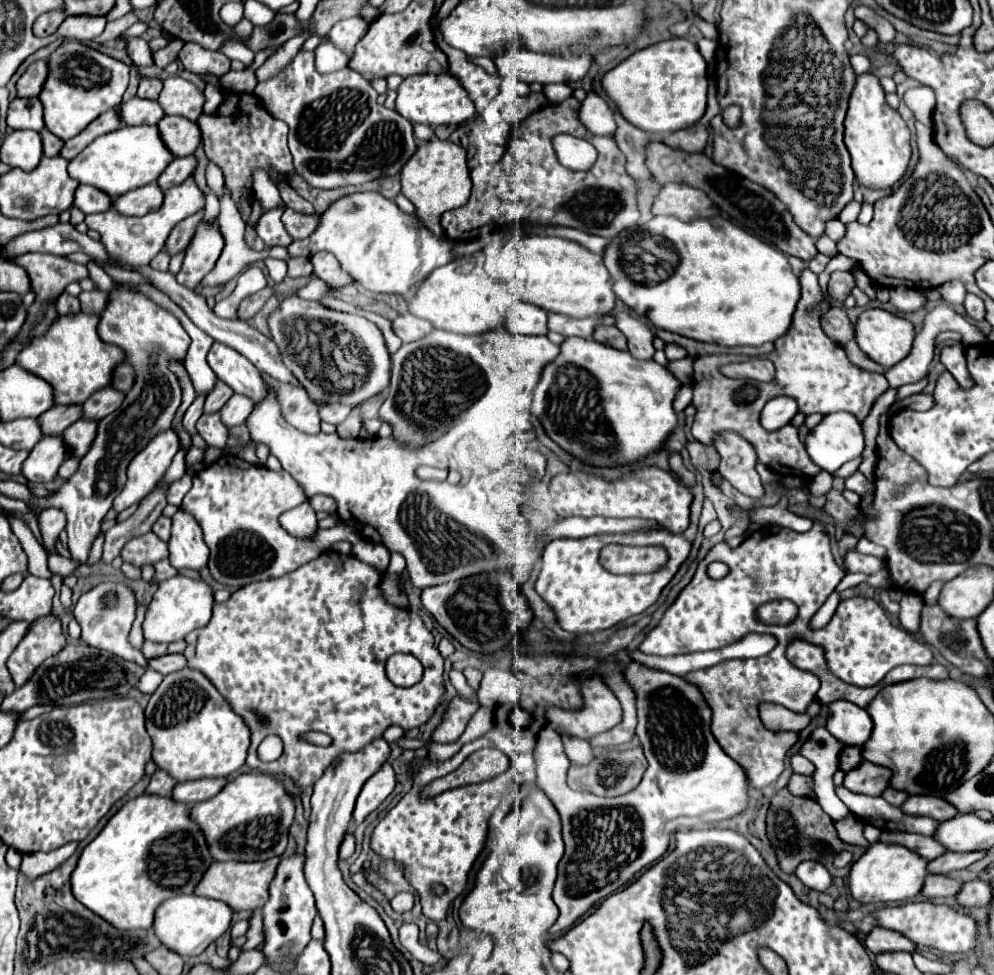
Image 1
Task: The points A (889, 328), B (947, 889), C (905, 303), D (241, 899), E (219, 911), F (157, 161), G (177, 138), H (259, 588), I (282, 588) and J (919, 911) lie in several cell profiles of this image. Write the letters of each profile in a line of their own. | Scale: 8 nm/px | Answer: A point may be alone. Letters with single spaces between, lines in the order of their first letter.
A
B
C
D
E
F
G
H I
J

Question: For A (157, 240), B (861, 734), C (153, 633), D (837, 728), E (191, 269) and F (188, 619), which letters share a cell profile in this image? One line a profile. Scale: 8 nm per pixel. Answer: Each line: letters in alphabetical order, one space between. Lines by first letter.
A
B D
C F
E

